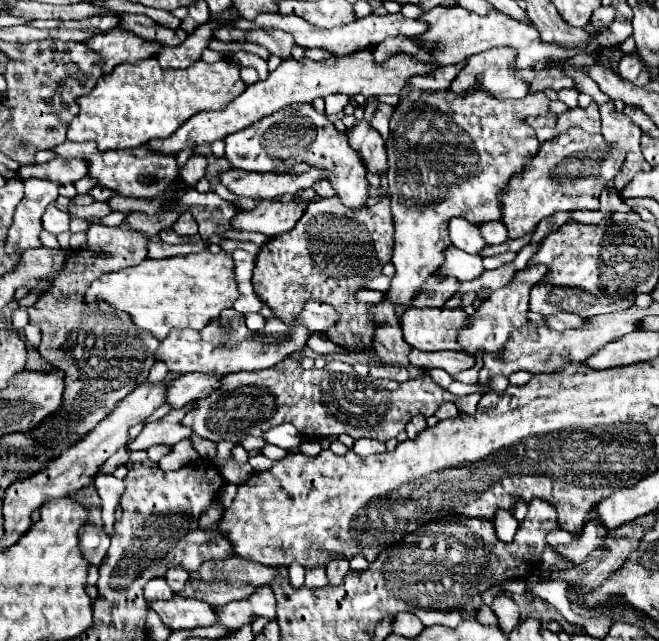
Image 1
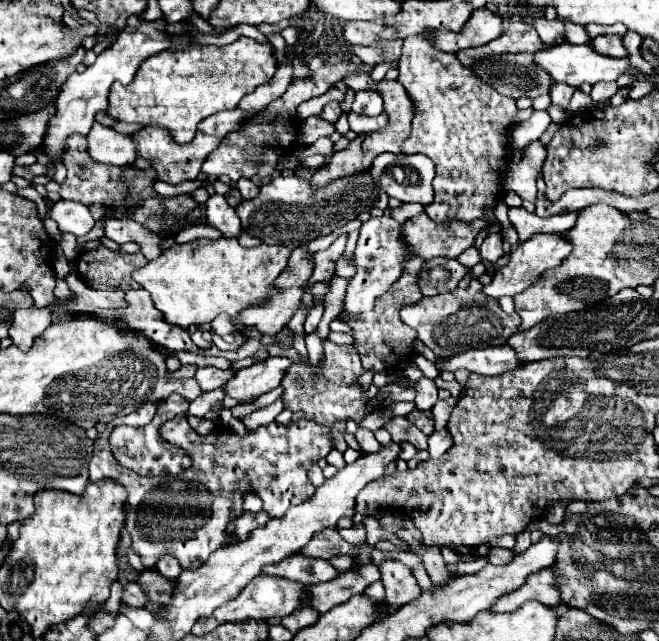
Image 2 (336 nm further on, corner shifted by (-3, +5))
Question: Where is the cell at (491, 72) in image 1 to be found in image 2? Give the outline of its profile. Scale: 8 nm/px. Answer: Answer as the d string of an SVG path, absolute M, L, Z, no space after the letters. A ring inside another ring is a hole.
M564 43L552 49L544 49L544 51L536 51L534 53L534 63L544 69L554 81L572 85L572 87L580 87L582 83L598 83L598 81L616 81L618 75L630 71L628 69L628 61L626 59L606 59L598 53L592 51L592 47L586 45L572 45L572 43Z

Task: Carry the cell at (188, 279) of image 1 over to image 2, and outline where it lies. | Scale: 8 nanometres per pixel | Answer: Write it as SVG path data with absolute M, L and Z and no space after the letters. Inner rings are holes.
M220 237L210 243L196 243L196 241L182 243L182 245L174 243L172 247L162 251L162 255L156 261L148 263L148 271L136 273L136 279L152 295L152 301L154 301L156 309L162 311L166 323L188 329L190 325L210 323L220 313L234 317L242 309L262 303L262 299L266 299L266 295L274 295L272 281L286 267L290 253L292 253L292 249L284 247L284 245L274 245L274 247L258 245L258 247L246 249L238 243L238 239L226 239L226 237Z

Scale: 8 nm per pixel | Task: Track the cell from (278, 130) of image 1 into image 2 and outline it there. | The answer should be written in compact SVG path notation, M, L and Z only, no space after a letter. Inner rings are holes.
M390 215L370 217L366 223L362 223L354 255L356 255L358 271L350 279L346 297L342 301L342 313L338 315L340 319L344 319L344 313L360 315L370 311L374 307L376 297L388 291L390 283L394 283L398 275L402 275L402 261L410 257L410 253L402 247L402 241L400 241L400 223L394 221Z

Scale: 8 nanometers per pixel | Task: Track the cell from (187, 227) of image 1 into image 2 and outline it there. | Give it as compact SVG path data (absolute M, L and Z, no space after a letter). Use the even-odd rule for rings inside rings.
M210 195L206 201L206 225L218 229L224 237L238 237L240 235L240 219L234 207L228 205L224 195Z

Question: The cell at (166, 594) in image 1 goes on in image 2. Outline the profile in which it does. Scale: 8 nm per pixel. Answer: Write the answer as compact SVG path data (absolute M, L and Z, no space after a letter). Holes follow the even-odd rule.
M136 581L128 583L124 587L122 603L126 603L128 607L144 607L148 603L148 591L140 583L136 583Z

